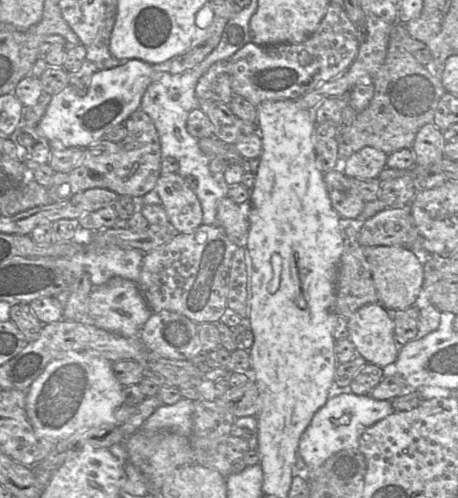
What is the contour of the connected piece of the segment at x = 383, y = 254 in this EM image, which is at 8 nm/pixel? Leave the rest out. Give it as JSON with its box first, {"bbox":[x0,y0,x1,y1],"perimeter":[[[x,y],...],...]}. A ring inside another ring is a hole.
{"bbox":[363,246,431,310],"perimeter":[[[363,246],[379,302],[387,310],[406,310],[423,299],[424,263],[431,256],[424,250],[402,246]]]}

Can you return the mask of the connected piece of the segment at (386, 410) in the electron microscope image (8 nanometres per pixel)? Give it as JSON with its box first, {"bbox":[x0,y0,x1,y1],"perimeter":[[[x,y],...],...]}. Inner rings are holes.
{"bbox":[298,393,393,471],"perimeter":[[[344,393],[329,397],[326,404],[313,416],[302,434],[298,454],[309,471],[318,469],[331,455],[345,449],[358,448],[362,433],[393,412],[391,400],[377,400],[369,395]]]}

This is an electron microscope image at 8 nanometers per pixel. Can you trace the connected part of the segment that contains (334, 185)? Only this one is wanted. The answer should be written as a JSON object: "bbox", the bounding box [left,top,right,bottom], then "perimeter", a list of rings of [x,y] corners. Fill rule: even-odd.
{"bbox":[323,170,365,219],"perimeter":[[[331,170],[323,175],[332,207],[342,219],[356,219],[362,213],[365,201],[352,180],[344,172]]]}

